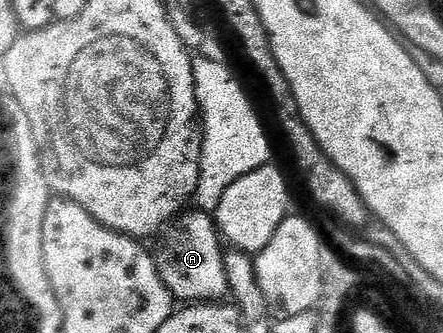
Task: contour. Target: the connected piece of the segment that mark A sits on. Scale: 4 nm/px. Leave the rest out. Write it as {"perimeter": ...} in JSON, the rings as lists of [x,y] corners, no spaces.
{"perimeter":[[[201,211],[193,212],[183,212],[161,234],[162,242],[158,245],[158,253],[156,252],[158,274],[166,284],[166,290],[179,302],[218,303],[228,293],[228,279],[224,271],[224,245],[220,240],[215,218]]]}

